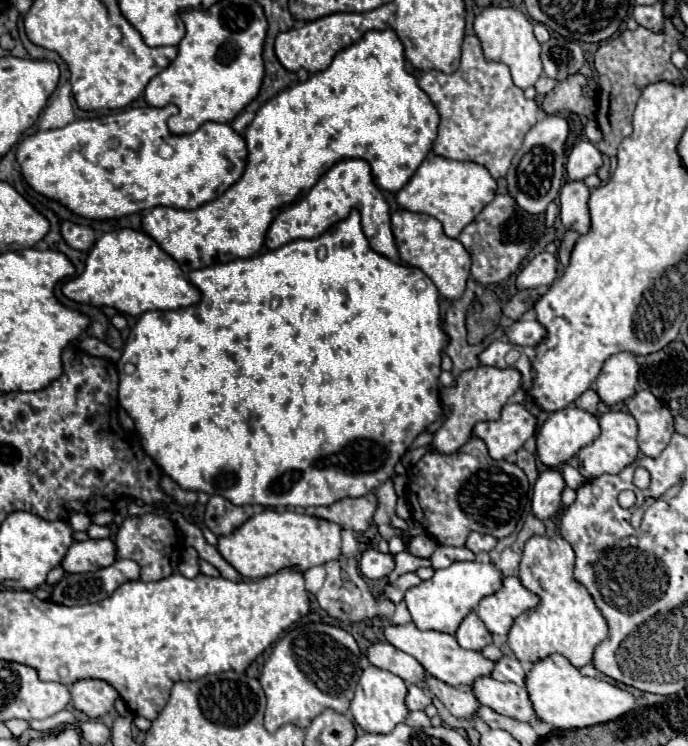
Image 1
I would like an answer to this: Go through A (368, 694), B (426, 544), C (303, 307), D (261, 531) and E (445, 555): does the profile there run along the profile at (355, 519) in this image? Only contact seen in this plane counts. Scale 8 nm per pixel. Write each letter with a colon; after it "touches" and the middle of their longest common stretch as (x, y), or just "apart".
A: apart
B: apart
C: touches (344, 497)
D: touches (328, 520)
E: apart

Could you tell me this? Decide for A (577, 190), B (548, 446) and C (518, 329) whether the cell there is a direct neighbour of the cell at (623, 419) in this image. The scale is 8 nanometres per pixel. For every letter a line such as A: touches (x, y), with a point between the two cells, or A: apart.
A: apart
B: touches (594, 439)
C: apart

